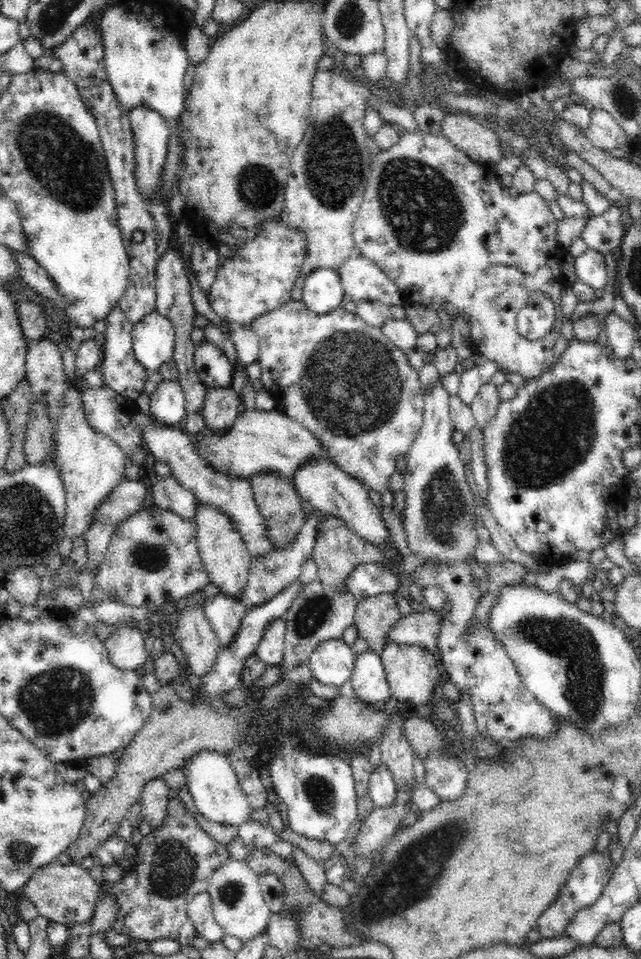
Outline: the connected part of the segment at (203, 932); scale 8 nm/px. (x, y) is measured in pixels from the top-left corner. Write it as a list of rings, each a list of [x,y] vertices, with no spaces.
[[[207,892],[196,894],[191,902],[188,902],[187,914],[193,921],[198,936],[206,943],[220,942],[225,935],[224,930],[216,923],[211,899]]]

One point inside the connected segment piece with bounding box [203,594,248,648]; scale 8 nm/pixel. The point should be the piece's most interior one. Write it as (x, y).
(224, 614)

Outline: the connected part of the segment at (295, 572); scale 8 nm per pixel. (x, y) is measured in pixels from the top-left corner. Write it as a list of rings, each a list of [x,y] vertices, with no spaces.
[[[314,509],[314,512],[307,516],[306,522],[301,526],[296,542],[292,542],[284,550],[275,550],[268,555],[253,557],[245,586],[245,599],[249,607],[268,602],[268,600],[280,594],[284,588],[288,588],[290,584],[297,580],[300,574],[300,566],[302,566],[306,558],[312,555],[316,534],[318,534],[318,528],[320,528],[319,522],[323,519],[323,516],[322,512]]]

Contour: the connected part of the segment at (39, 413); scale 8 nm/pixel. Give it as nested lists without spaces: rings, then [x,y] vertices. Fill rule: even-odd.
[[[33,402],[23,447],[28,465],[46,462],[46,458],[52,452],[53,438],[51,409],[47,408],[43,402]]]

